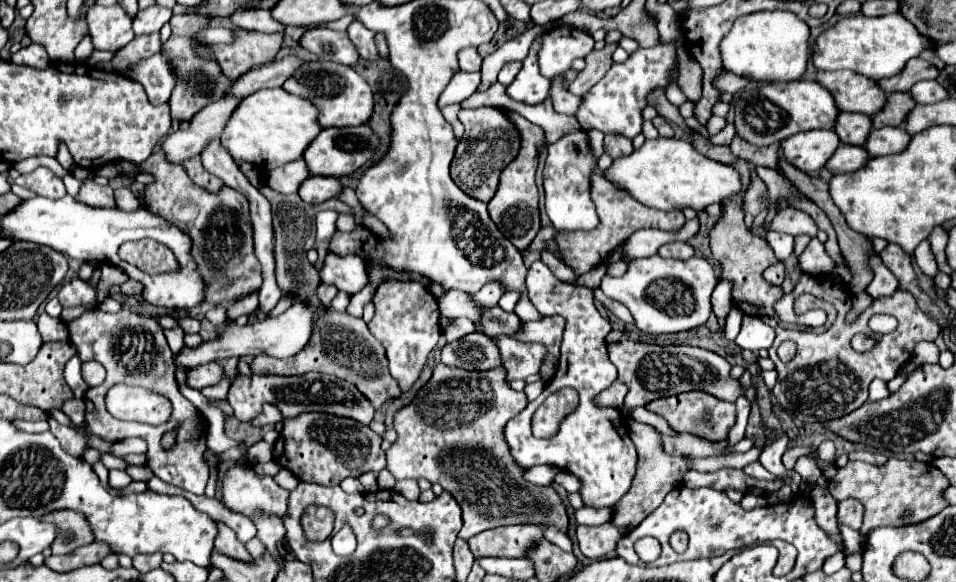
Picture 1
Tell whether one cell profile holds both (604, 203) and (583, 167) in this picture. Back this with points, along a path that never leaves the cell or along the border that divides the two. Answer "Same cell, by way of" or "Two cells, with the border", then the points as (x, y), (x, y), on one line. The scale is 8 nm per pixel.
Two cells, with the border (557, 232), (575, 232), (580, 230), (589, 232), (599, 226), (600, 219), (590, 195), (591, 179), (594, 174)

